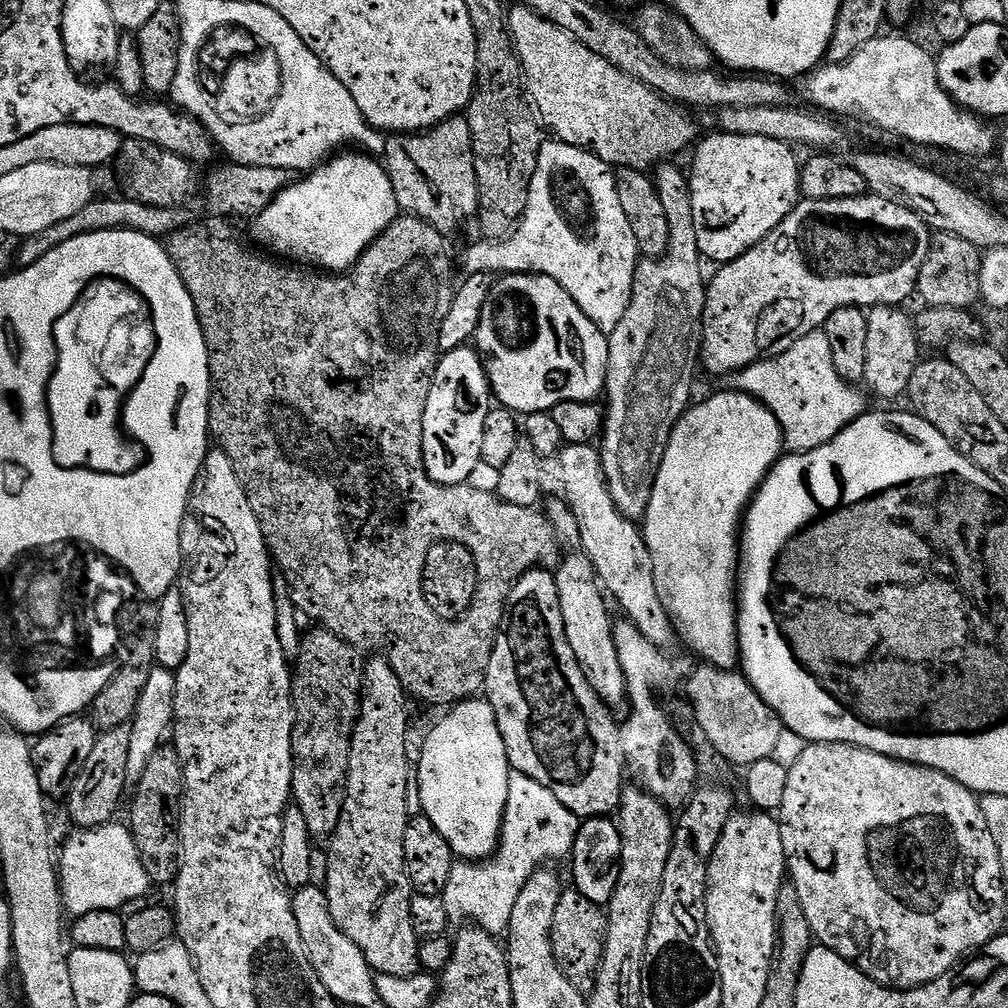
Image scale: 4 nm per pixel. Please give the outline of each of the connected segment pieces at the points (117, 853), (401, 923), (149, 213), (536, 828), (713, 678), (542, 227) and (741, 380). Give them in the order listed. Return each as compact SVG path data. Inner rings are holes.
M113 822L98 828L73 831L60 851L58 875L61 896L65 909L73 917L100 909L119 911L130 902L141 901L151 889L151 880L138 858L137 844L127 825Z
M379 654L373 655L364 666L364 681L362 682L362 690L360 691L360 716L356 719L356 729L352 731L348 785L344 791L344 805L342 806L342 814L338 822L338 830L333 834L326 848L328 853L328 873L326 874L326 886L324 887L324 893L328 899L330 918L334 918L338 930L342 930L342 934L346 934L346 938L350 938L350 942L354 942L354 946L358 946L358 950L362 950L362 954L366 958L368 965L372 968L373 973L394 974L398 978L415 976L421 971L421 941L418 939L414 926L410 922L410 902L414 893L410 886L410 878L406 874L406 866L404 865L404 839L406 838L406 826L410 819L410 811L408 812L408 779L411 776L413 779L414 776L413 765L412 768L408 765L408 704L410 705L408 691L402 686L398 674L394 674L390 662ZM379 744L380 752L368 752L371 748L378 747Z
M97 198L90 202L90 206L85 206L83 210L78 210L74 218L66 218L66 222L58 222L58 226L50 226L50 230L42 230L38 234L27 237L19 245L15 263L20 266L27 266L38 262L50 250L62 246L64 242L70 242L70 238L78 238L82 234L94 234L102 230L130 230L131 232L141 232L147 236L157 238L167 238L179 228L189 227L188 212L183 208L155 208L149 204L139 204L127 198L120 200L103 200Z
M512 772L504 821L500 827L500 842L495 853L479 862L460 860L453 863L450 870L450 882L446 882L442 893L449 921L456 926L473 924L494 937L503 937L508 931L514 902L518 902L518 894L522 894L522 886L526 886L528 879L540 871L542 866L551 865L551 860L560 860L563 856L565 859L571 853L580 825L581 821L570 810L566 810L566 806L562 806L562 802L558 802L554 794L550 794L546 786L526 778L526 774Z
M701 663L699 666L693 667L692 675L686 683L687 690L687 703L692 705L692 715L696 717L698 726L702 726L702 734L706 734L710 746L714 746L714 750L718 750L718 754L722 754L722 758L726 758L729 764L747 766L754 762L772 759L774 746L777 745L778 738L785 729L784 723L760 697L758 690L754 690L754 686L748 681L747 676L736 670L715 668L712 664Z
M552 138L541 143L538 154L538 166L534 170L534 178L530 182L528 201L520 224L505 240L495 242L479 242L468 248L464 256L465 273L474 274L515 274L527 272L546 278L554 278L574 302L578 302L578 310L598 326L605 334L611 334L614 326L622 322L622 314L626 307L626 286L632 283L632 273L638 263L638 249L634 230L630 230L630 222L626 222L626 214L622 210L622 202L618 202L616 189L616 172L606 162L602 162L594 154L569 144L561 144Z
M824 331L806 334L786 354L772 360L760 360L735 373L735 391L744 392L762 402L778 418L780 432L784 435L784 448L789 453L809 452L830 442L844 428L866 411L864 396L859 387L844 380L834 370L834 358L830 355L830 338Z

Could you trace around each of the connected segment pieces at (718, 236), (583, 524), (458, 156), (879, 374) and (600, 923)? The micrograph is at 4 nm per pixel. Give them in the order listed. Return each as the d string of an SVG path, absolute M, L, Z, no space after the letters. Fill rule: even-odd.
M720 132L716 136L708 136L695 145L694 153L696 157L692 160L692 172L690 168L690 183L692 185L692 205L694 206L694 230L698 234L698 250L705 261L713 260L713 265L719 266L729 264L731 260L736 260L742 254L746 254L758 242L762 242L767 236L778 227L796 208L800 195L800 166L801 161L796 160L796 156L791 147L782 142L774 142L774 138L750 138L749 136L735 136Z
M569 444L560 450L560 480L564 483L563 499L568 501L570 510L574 510L574 518L578 518L580 531L580 548L590 558L596 571L596 578L600 581L605 593L613 601L620 603L620 608L626 619L648 638L656 648L668 650L678 637L670 618L666 614L666 606L662 606L662 598L658 598L658 590L654 586L654 562L650 562L650 550L644 541L644 533L633 521L627 520L614 506L610 498L610 490L606 486L606 478L602 470L599 447L591 444Z
M461 114L459 116L452 116L449 120L443 120L440 124L435 124L432 128L428 129L423 134L392 134L385 139L384 150L382 153L382 163L386 171L388 171L388 177L390 182L394 186L394 194L398 198L400 203L401 213L416 216L419 220L424 220L430 226L434 226L438 231L451 234L456 232L468 219L477 215L480 206L480 187L478 186L478 178L476 177L476 171L474 170L474 142L472 141L472 135L470 134L470 126L468 125L467 115Z
M880 305L868 312L863 383L884 400L894 400L898 397L901 399L907 393L910 378L913 377L922 354L915 323L903 312L903 309L893 305Z
M575 890L561 891L558 906L554 910L552 945L554 958L562 974L566 974L566 982L570 982L574 990L585 994L590 994L594 990L596 975L600 972L607 933L608 917L601 905L590 902L590 898L586 898Z

